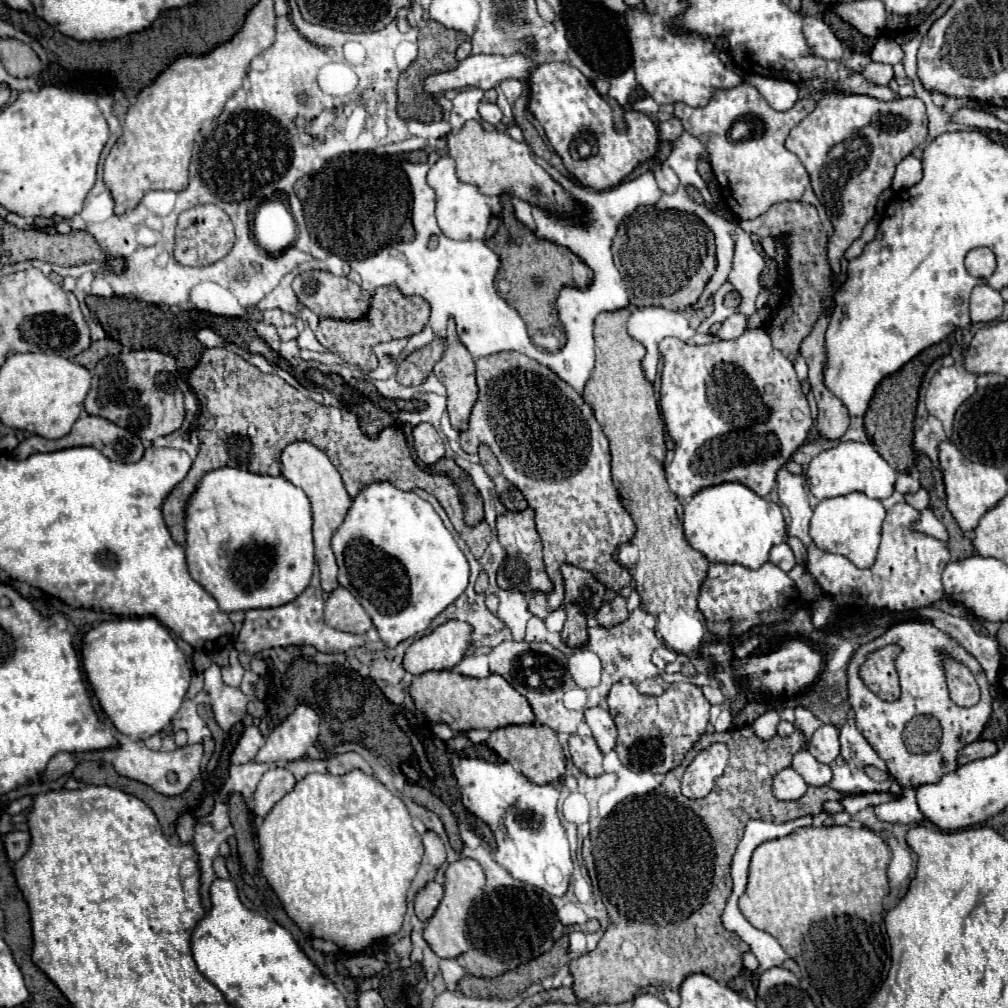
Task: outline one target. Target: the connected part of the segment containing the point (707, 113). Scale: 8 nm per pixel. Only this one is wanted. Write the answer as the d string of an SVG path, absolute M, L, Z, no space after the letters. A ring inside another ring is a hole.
M742 82L734 88L716 90L712 100L700 108L690 108L678 102L674 104L674 116L682 120L686 132L704 142L726 204L740 220L752 220L764 214L772 204L802 198L804 188L808 186L808 174L798 156L786 150L784 140L788 138L790 130L814 108L814 100L802 98L788 112L776 112L766 104L762 94L754 86ZM744 118L762 122L762 134L734 142L730 138L730 128L736 120Z

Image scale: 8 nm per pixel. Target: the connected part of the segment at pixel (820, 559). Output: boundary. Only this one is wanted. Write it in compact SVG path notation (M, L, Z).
M906 502L894 504L894 508L888 510L882 526L880 550L872 568L856 568L846 556L824 552L812 544L808 548L808 572L816 578L824 596L832 598L832 602L840 608L854 606L854 598L862 598L866 602L858 604L862 614L868 614L876 608L904 612L932 606L944 598L942 572L950 562L950 552L946 542L912 530L910 524L916 520L920 520L920 512Z

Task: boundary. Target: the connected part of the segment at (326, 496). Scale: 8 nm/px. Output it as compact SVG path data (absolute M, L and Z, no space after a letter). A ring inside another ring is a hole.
M296 440L290 442L280 456L282 462L282 476L286 476L294 486L302 488L312 504L312 514L314 514L314 546L316 546L316 560L318 560L318 568L320 568L320 578L322 578L322 588L326 592L332 592L338 586L338 566L334 560L334 552L330 548L330 540L332 534L336 532L336 528L342 524L352 498L346 492L340 472L334 468L334 464L330 462L330 458L318 450L312 442L306 440Z

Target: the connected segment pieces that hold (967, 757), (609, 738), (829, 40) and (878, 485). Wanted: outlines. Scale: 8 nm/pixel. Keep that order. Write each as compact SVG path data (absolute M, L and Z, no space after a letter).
M976 740L976 742L968 744L966 748L962 748L958 764L968 764L972 760L980 760L980 758L992 756L996 750L998 750L996 742L992 742L992 740Z
M596 706L596 708L586 710L584 718L586 718L586 724L590 726L592 736L596 738L596 744L602 750L602 754L608 754L610 750L614 750L618 734L616 734L616 726L614 726L612 716L604 708Z
M803 16L802 31L814 56L826 60L840 60L844 46L834 36L830 26L819 16Z
M840 442L838 446L820 452L806 470L810 492L818 500L844 496L848 492L864 492L870 498L888 498L894 492L898 472L874 450L870 442Z

